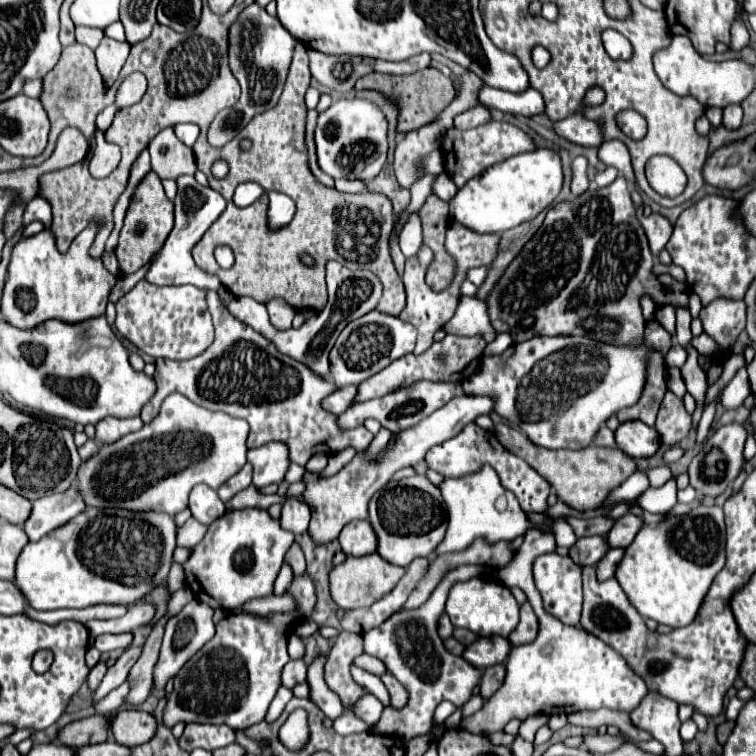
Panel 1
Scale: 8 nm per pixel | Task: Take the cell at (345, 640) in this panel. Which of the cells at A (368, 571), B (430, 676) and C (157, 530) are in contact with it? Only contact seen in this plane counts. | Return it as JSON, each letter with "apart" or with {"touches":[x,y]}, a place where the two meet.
{"A":"apart","B":{"touches":[363,643]},"C":"apart"}

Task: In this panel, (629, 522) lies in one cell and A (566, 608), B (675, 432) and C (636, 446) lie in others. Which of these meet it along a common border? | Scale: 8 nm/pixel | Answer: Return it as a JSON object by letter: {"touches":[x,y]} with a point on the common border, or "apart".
{"A":"apart","B":"apart","C":"apart"}

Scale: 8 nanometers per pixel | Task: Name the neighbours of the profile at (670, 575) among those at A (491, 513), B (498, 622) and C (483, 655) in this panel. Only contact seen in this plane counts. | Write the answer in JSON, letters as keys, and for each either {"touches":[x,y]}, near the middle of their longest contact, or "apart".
{"A":"apart","B":"apart","C":"apart"}

